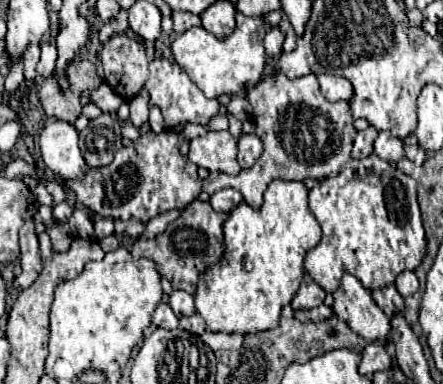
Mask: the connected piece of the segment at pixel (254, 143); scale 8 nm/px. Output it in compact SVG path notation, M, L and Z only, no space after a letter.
M242 135L238 139L238 163L242 169L250 169L262 155L262 141L256 135Z

